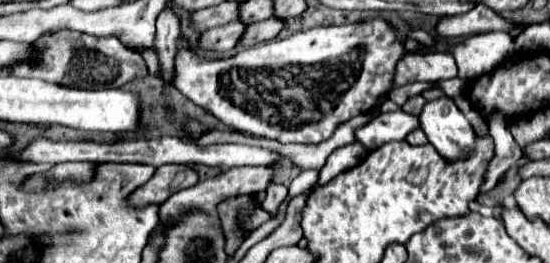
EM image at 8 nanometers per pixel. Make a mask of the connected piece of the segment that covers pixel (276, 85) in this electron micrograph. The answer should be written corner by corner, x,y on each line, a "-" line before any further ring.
381,18
345,26
311,28
283,40
239,50
233,58
227,60
199,58
185,42
181,42
175,56
177,76
173,80
173,86
233,130
249,132
259,138
273,138
283,144
317,144
331,138
341,122
369,112
375,106
377,98
383,92
391,90
395,64
403,56
403,52
403,44
395,38
391,26

